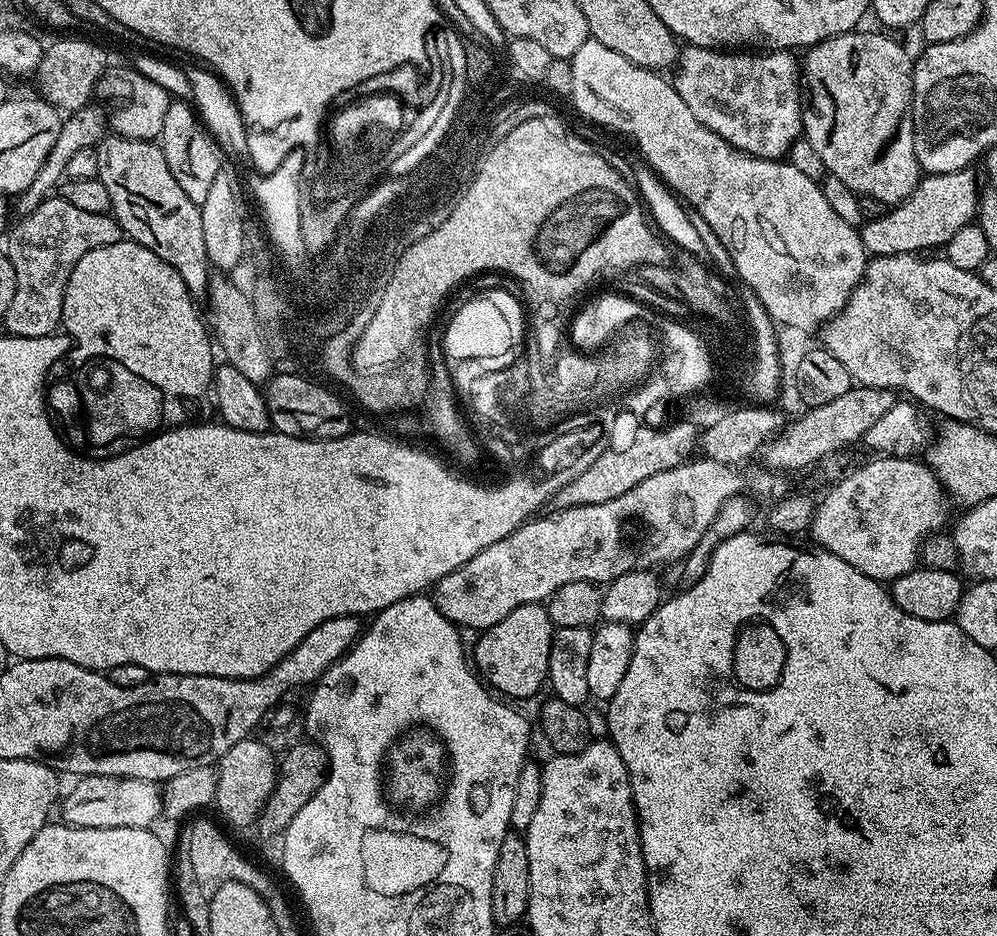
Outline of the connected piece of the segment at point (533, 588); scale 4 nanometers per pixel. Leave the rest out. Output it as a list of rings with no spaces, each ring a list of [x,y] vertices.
[[[707,458],[696,459],[689,459],[674,470],[662,470],[662,474],[646,478],[646,482],[634,486],[634,490],[626,490],[626,494],[618,498],[610,498],[610,502],[562,508],[553,511],[553,516],[540,514],[525,520],[509,536],[502,538],[502,542],[494,542],[494,546],[474,554],[470,562],[458,566],[458,570],[446,574],[446,578],[434,585],[430,595],[436,601],[438,610],[451,624],[460,628],[483,630],[502,622],[502,618],[506,618],[510,610],[518,610],[518,606],[547,601],[554,590],[558,590],[558,586],[566,586],[566,582],[585,580],[597,586],[607,586],[627,572],[656,570],[659,564],[682,561],[714,522],[724,500],[743,493],[747,484],[747,491],[753,497],[780,498],[785,495],[785,477],[775,471],[761,470],[748,480],[747,474],[742,472],[744,470],[737,470],[733,465]]]

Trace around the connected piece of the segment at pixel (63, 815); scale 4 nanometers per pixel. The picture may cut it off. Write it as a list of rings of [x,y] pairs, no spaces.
[[[82,776],[68,793],[63,793],[58,804],[59,819],[75,828],[147,828],[153,827],[156,819],[161,819],[164,807],[162,788],[155,780],[142,778],[120,778],[119,776]]]

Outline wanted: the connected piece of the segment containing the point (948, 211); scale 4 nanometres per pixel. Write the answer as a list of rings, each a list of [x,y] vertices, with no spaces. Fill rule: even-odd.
[[[971,167],[946,174],[928,174],[903,203],[889,207],[880,218],[865,220],[859,229],[864,251],[872,256],[906,256],[927,253],[927,248],[943,249],[962,230],[977,219],[981,185]]]

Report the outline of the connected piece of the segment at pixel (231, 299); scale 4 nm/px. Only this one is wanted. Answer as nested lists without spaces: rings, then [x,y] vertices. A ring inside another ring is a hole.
[[[216,274],[208,281],[208,295],[206,303],[212,307],[212,320],[210,316],[210,332],[215,343],[224,351],[223,359],[234,370],[239,370],[250,382],[261,386],[268,383],[273,375],[272,356],[270,347],[260,332],[259,324],[255,318],[256,306],[234,286],[234,282],[227,275]]]

